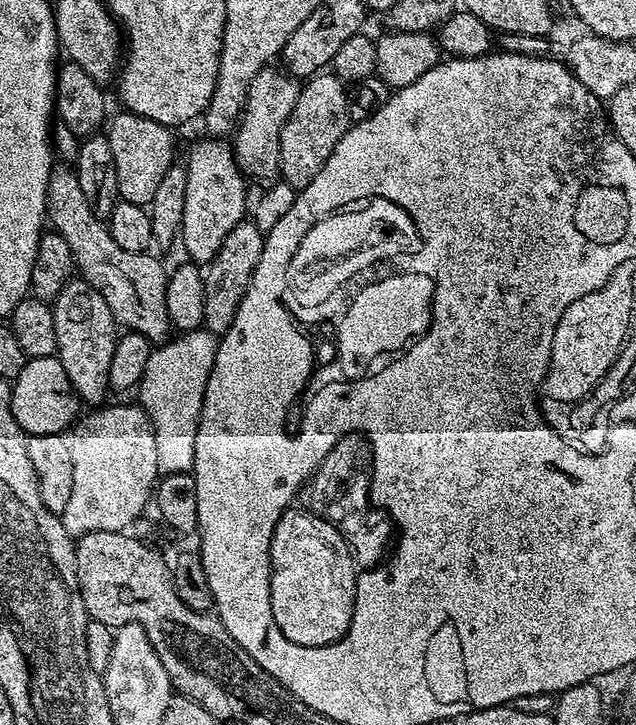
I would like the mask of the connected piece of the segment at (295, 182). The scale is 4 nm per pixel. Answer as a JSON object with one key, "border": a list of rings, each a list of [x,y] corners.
{"border":[[[317,74],[303,81],[298,102],[294,102],[294,110],[290,110],[286,126],[282,126],[280,176],[283,183],[297,190],[305,188],[314,178],[314,174],[322,170],[326,158],[334,154],[334,146],[338,146],[350,127],[347,97],[346,84],[335,74]]]}

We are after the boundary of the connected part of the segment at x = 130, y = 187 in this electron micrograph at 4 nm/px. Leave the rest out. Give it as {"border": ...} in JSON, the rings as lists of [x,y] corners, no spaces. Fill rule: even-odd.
{"border":[[[120,110],[113,118],[112,125],[106,129],[106,135],[110,142],[110,154],[114,154],[120,200],[145,206],[152,203],[166,170],[174,163],[172,147],[176,140],[172,137],[172,132],[173,129],[167,124],[159,124],[127,110]]]}

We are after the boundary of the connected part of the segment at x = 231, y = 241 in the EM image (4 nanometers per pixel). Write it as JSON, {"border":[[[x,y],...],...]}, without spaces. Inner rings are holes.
{"border":[[[245,218],[222,242],[222,250],[218,250],[211,264],[207,265],[203,273],[204,279],[204,318],[203,327],[213,334],[222,334],[230,330],[230,322],[234,322],[234,314],[238,314],[238,306],[244,297],[246,286],[250,286],[250,278],[254,274],[254,266],[258,266],[258,258],[262,258],[262,246],[265,233],[258,230],[258,226],[251,219]]]}

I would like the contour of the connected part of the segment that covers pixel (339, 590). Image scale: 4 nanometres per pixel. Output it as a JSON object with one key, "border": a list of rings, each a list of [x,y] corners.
{"border":[[[289,506],[280,515],[278,526],[274,526],[274,538],[270,538],[270,562],[272,563],[270,606],[281,636],[285,636],[298,646],[321,648],[344,639],[348,633],[354,614],[358,569],[347,540],[333,526],[332,521],[323,515],[315,516],[312,512],[303,512],[296,507]]]}

